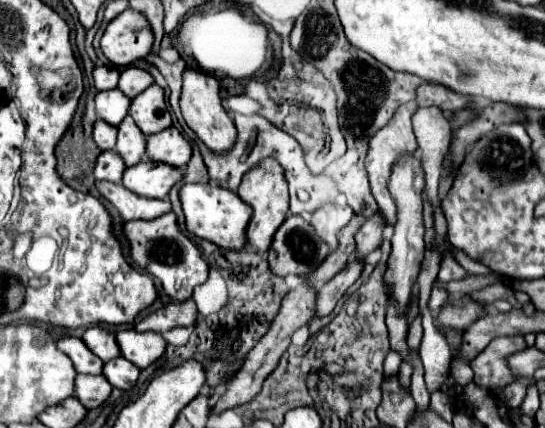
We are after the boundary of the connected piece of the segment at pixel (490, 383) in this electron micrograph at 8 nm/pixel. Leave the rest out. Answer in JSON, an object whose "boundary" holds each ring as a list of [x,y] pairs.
{"boundary":[[[520,335],[492,339],[492,343],[488,343],[488,347],[470,363],[474,369],[474,381],[492,393],[496,393],[496,389],[502,389],[504,385],[512,383],[514,377],[510,375],[504,359],[506,359],[506,355],[520,351],[524,347],[526,347],[526,343],[524,343],[524,337],[520,337]]]}

